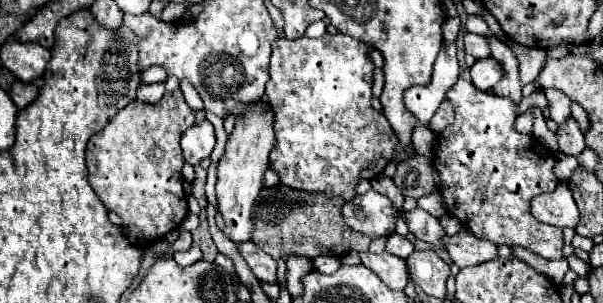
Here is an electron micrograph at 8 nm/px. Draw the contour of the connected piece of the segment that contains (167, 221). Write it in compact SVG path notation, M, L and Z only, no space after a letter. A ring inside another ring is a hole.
M182 91L164 93L164 97L158 103L138 103L132 101L126 109L122 109L112 123L106 125L104 131L90 137L88 149L86 149L86 165L88 165L88 181L100 201L114 211L118 217L122 217L124 233L140 249L146 249L148 245L164 239L166 233L180 227L184 217L188 215L188 203L186 193L182 189L182 149L180 149L180 137L186 129L196 125L194 119L196 111L184 101Z

